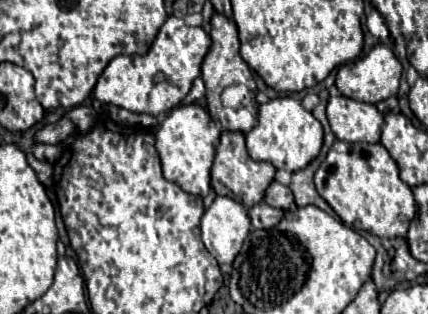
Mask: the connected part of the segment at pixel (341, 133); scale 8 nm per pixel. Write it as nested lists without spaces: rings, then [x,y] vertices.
[[[333,96],[327,102],[327,118],[333,134],[345,142],[379,142],[383,116],[375,104]]]

